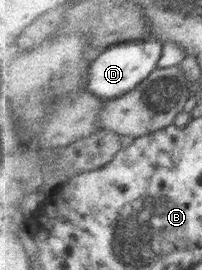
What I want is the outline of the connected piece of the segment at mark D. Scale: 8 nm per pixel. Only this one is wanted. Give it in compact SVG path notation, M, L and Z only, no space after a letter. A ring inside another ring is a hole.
M141 40L136 44L118 44L106 48L92 60L86 75L86 91L102 99L110 100L134 90L144 78L148 78L158 67L162 56L162 43L158 40Z

